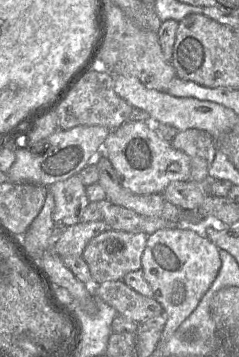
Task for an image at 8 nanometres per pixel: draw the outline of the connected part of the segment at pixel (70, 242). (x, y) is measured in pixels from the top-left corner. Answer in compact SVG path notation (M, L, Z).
M102 220L90 223L78 223L66 227L53 250L60 256L82 257L85 247L91 239L111 228Z

